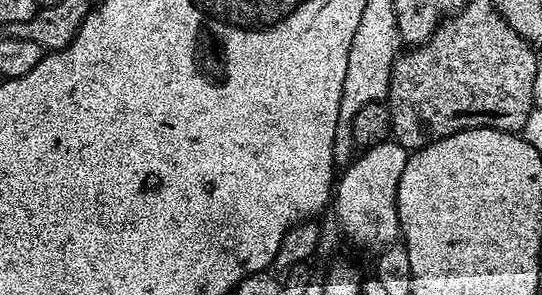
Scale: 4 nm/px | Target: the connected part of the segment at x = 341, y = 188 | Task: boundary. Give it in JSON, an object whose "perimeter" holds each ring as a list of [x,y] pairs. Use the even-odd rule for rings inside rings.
{"perimeter":[[[391,139],[382,145],[365,148],[343,168],[334,187],[332,205],[345,238],[373,251],[381,251],[399,238],[397,189],[409,154],[407,148]]]}

